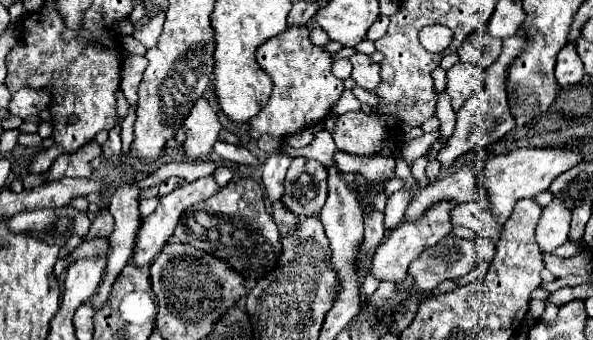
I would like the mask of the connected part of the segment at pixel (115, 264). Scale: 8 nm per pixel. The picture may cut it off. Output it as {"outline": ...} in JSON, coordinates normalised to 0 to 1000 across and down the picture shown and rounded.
{"outline":[[[201,538],[201,544],[194,544],[194,568],[187,574],[180,609],[184,609],[184,626],[191,632],[191,644],[194,644],[194,674],[191,674],[191,685],[184,691],[184,738],[187,738],[187,744],[184,744],[184,756],[180,756],[184,774],[180,774],[180,791],[177,791],[177,809],[174,809],[174,832],[167,838],[167,856],[153,874],[153,897],[157,897],[160,915],[174,909],[177,891],[184,885],[187,844],[191,844],[194,821],[204,809],[207,785],[218,774],[221,744],[224,744],[224,732],[228,732],[228,691],[231,691],[231,679],[234,679],[234,668],[238,668],[234,591],[228,591],[228,556],[221,556],[221,538]]]}

